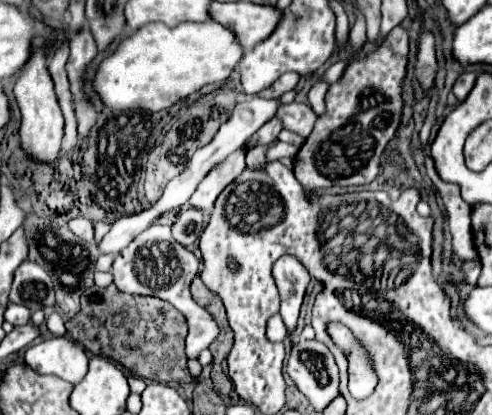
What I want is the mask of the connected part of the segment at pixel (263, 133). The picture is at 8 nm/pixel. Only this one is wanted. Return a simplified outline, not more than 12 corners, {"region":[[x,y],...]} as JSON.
{"region":[[276,117],[264,123],[246,143],[246,149],[270,145],[282,131]]}

